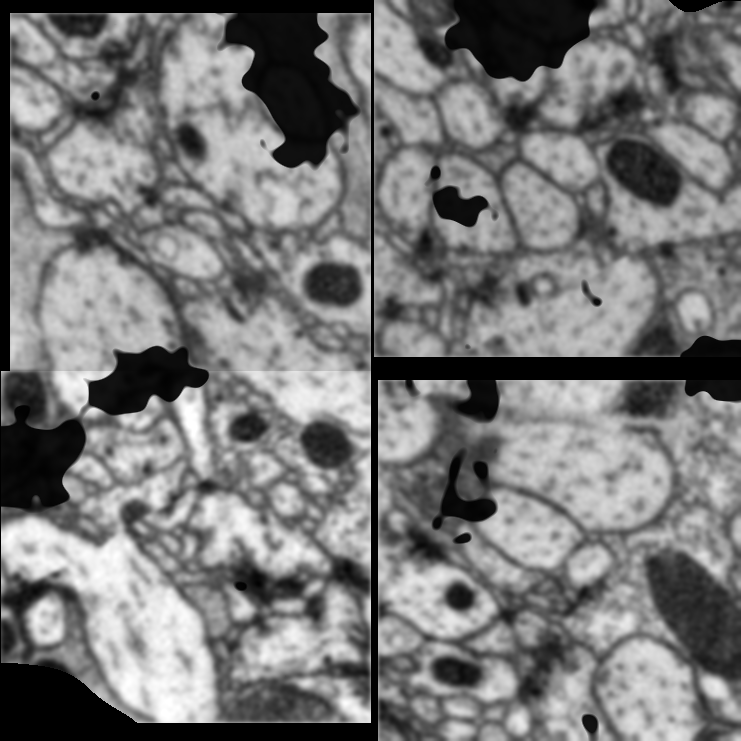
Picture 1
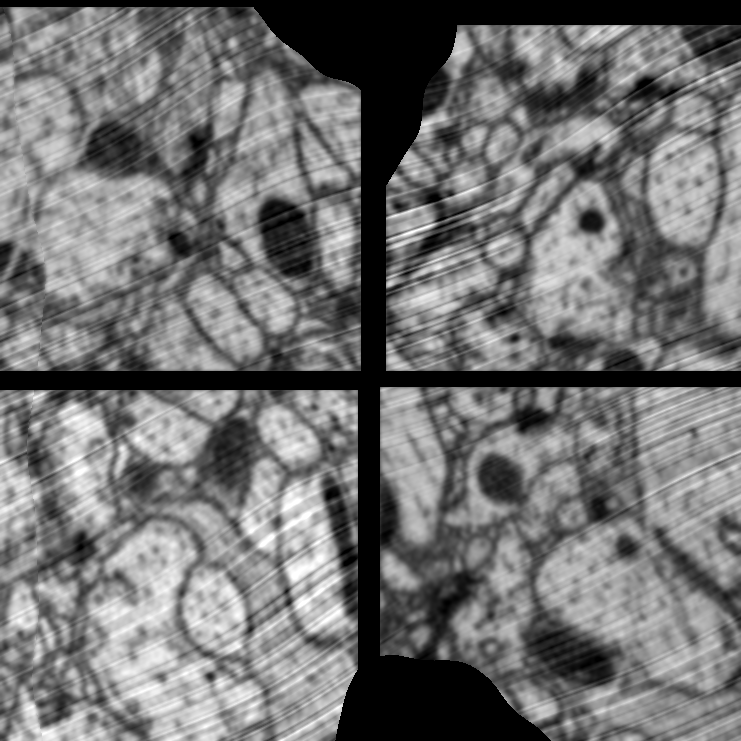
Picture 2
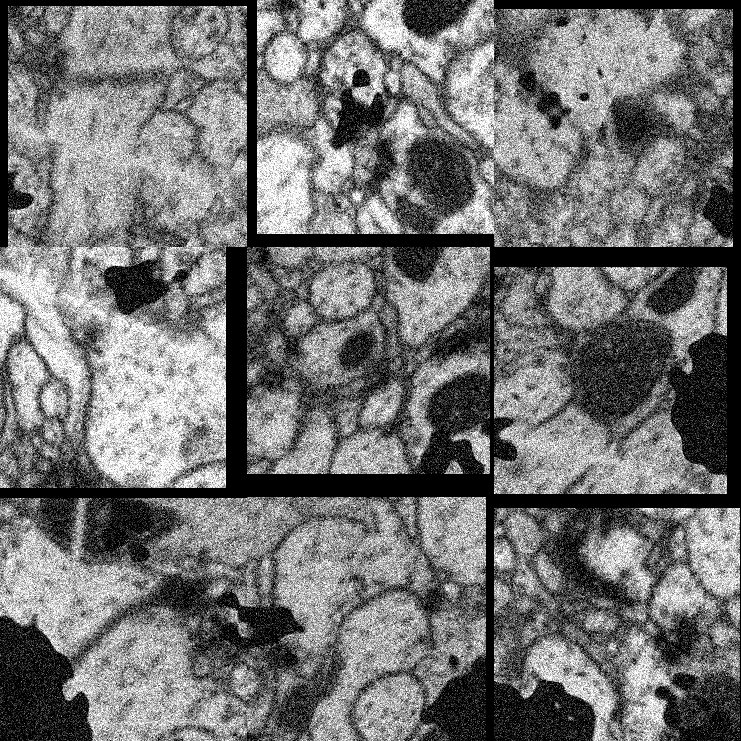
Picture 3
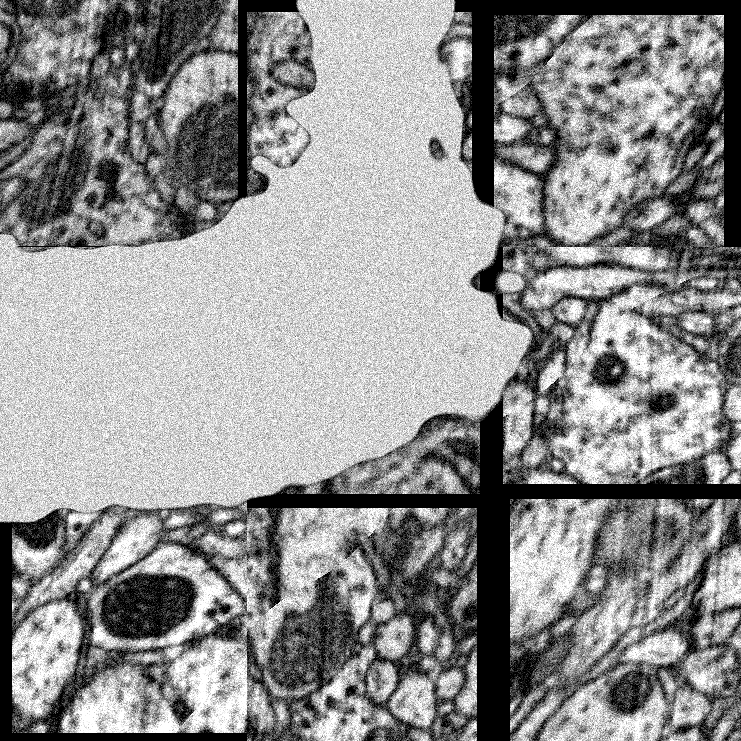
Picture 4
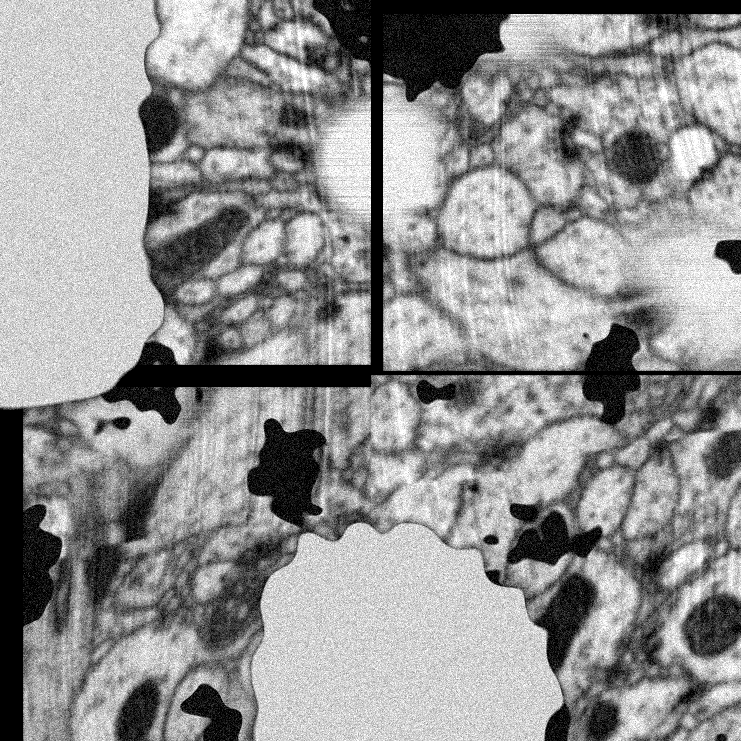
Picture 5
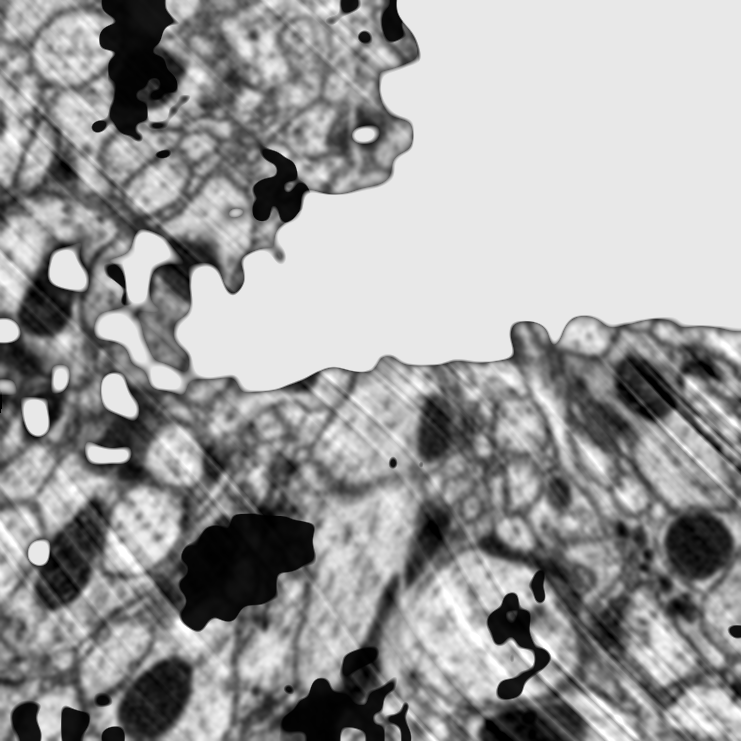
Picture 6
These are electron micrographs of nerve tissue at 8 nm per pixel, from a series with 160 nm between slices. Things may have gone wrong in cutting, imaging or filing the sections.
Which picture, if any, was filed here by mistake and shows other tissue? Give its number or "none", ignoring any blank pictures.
4

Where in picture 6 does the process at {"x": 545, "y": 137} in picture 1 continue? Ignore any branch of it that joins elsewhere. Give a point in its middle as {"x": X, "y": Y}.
{"x": 155, "y": 187}

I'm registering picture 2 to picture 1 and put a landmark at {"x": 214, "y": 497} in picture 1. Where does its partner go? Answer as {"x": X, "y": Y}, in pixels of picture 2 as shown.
{"x": 511, "y": 419}

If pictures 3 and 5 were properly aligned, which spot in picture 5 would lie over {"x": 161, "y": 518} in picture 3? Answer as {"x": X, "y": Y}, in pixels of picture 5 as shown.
{"x": 91, "y": 539}

